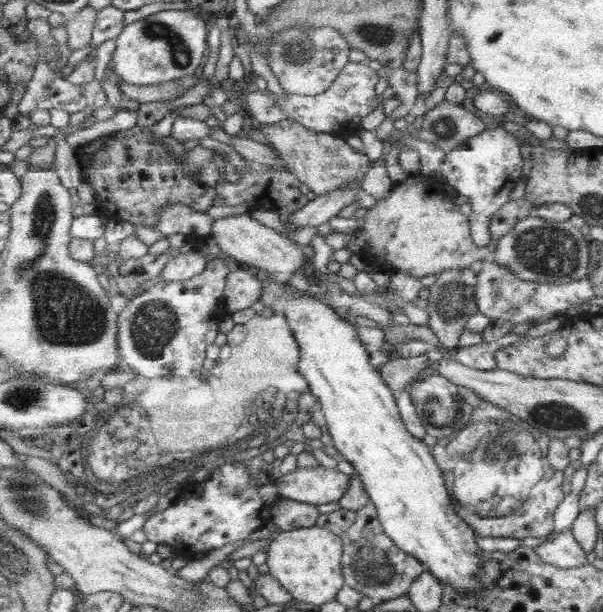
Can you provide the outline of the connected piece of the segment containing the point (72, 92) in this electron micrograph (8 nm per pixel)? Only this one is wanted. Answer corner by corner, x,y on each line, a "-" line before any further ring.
41,52
36,72
28,83
21,102
19,102
18,119
22,121
28,114
32,114
32,112
36,112
37,110
49,110
51,108
59,108
60,110
65,110
73,114
87,110
87,108
91,111
95,111
97,108
111,106
112,104
109,102
107,94
105,94
105,88
101,86
99,80
93,80
93,82
83,84
82,86
69,82
69,80
61,78
57,72
53,72
46,62
46,52

